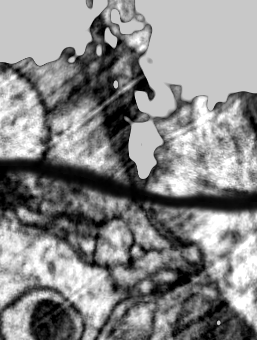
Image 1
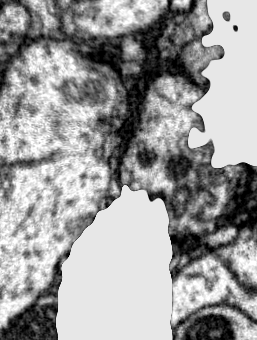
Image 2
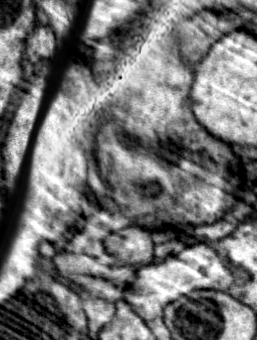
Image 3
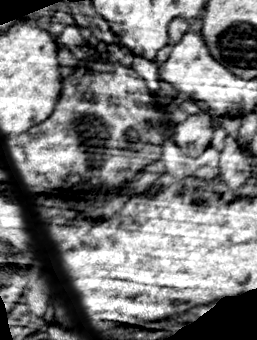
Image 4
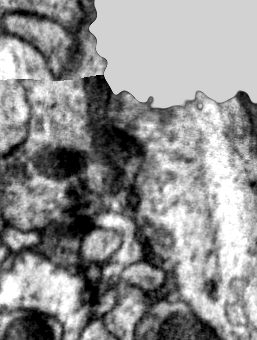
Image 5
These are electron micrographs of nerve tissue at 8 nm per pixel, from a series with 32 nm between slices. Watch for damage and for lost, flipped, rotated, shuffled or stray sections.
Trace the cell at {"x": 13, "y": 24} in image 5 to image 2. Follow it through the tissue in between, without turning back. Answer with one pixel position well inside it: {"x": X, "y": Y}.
{"x": 200, "y": 57}

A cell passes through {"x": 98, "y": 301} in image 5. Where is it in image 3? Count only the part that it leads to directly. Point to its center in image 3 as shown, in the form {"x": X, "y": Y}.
{"x": 102, "y": 287}

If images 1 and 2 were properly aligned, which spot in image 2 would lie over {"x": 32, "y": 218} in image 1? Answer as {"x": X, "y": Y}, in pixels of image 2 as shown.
{"x": 223, "y": 238}

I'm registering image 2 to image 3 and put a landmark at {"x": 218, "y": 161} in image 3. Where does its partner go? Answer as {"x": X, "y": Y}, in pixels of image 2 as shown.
{"x": 228, "y": 172}

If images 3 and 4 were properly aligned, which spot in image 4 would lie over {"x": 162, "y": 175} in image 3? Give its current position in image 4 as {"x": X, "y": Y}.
{"x": 117, "y": 131}

